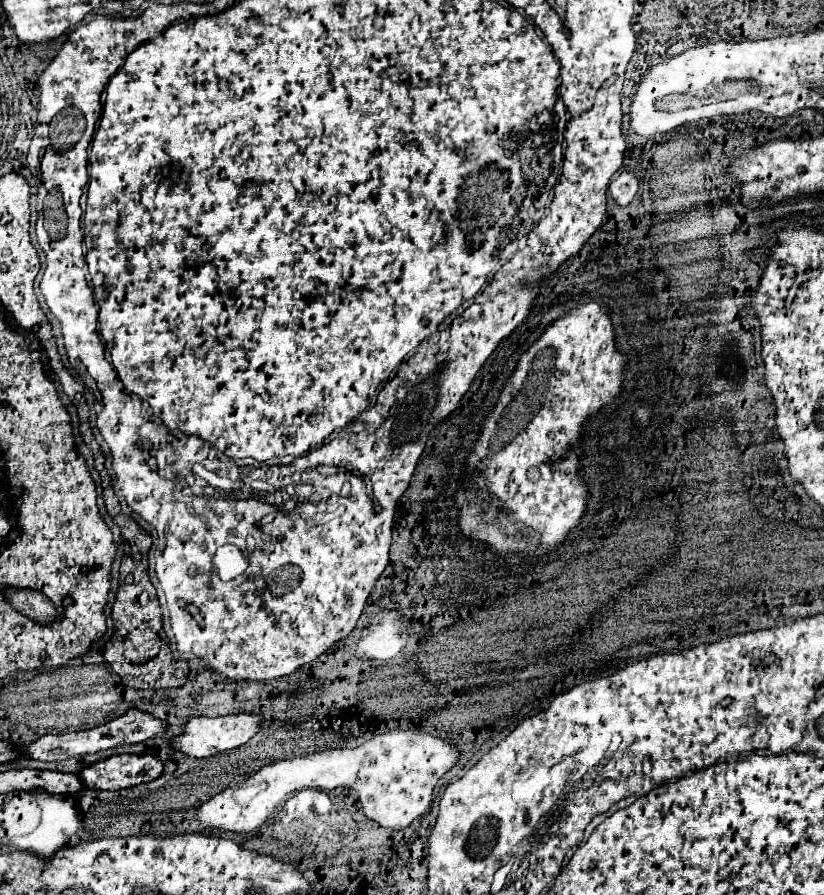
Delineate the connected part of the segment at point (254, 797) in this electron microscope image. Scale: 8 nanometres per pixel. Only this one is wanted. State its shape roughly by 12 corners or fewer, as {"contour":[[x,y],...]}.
{"contour":[[393,730],[269,764],[197,820],[251,832],[301,788],[349,786],[403,830],[457,762],[447,740]]}

